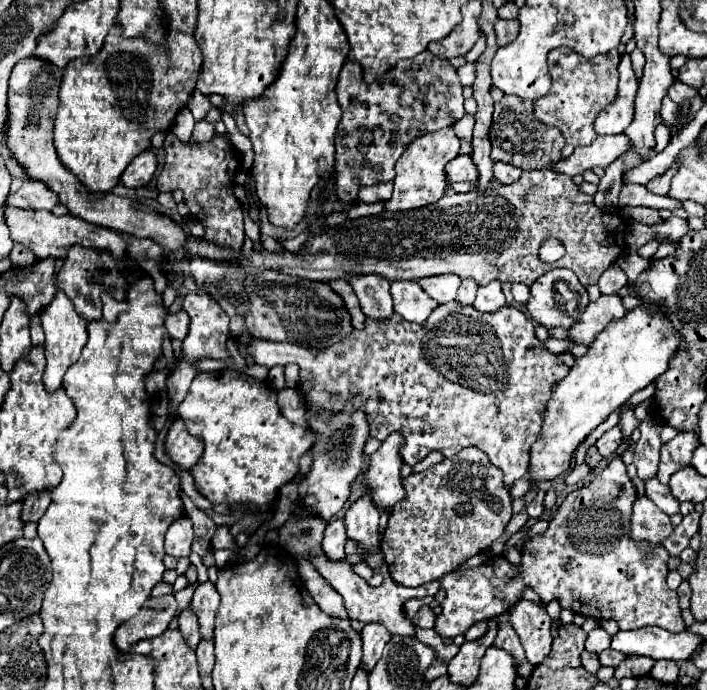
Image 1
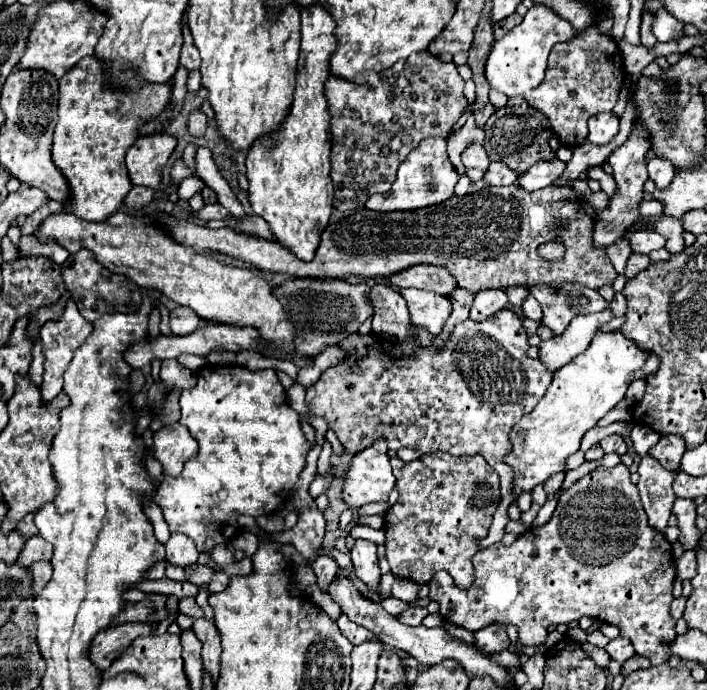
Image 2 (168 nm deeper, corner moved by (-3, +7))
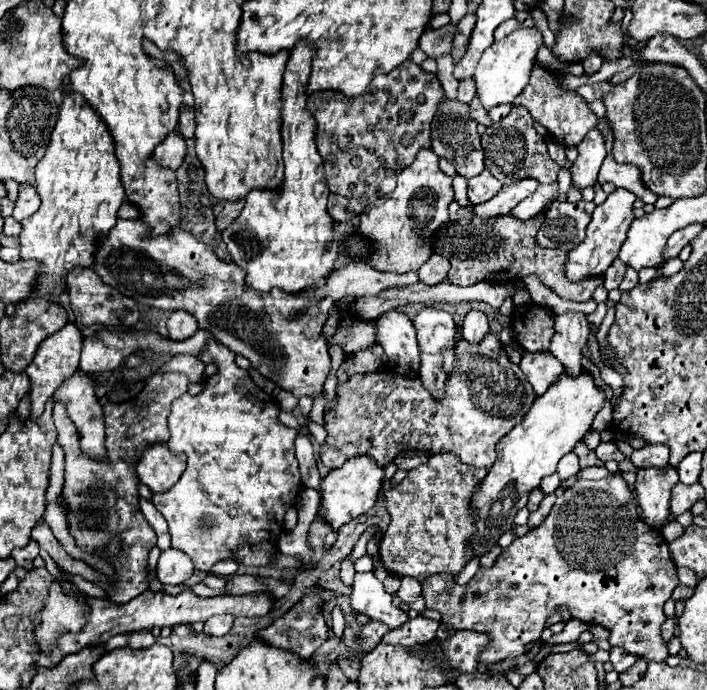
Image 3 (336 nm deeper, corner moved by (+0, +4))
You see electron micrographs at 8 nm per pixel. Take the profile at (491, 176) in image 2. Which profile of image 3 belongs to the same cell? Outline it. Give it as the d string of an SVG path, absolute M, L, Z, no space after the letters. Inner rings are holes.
M483 170L479 176L469 180L469 202L471 204L481 204L487 202L489 198L493 198L499 190L503 188L503 184L489 174L487 170Z

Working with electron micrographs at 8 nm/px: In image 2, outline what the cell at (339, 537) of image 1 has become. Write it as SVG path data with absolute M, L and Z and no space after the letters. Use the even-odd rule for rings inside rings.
M316 557L314 561L312 561L312 569L314 569L314 575L316 575L316 585L324 591L324 593L328 593L328 587L330 587L330 583L332 583L332 579L336 577L336 571L338 571L338 563L334 561L334 559L330 559L330 557Z

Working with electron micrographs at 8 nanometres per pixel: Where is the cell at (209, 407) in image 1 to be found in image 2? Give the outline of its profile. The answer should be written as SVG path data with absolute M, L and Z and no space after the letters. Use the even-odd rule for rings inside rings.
M206 365L198 371L198 383L180 397L182 417L180 423L188 427L190 435L198 441L198 453L184 463L184 471L178 477L166 477L156 489L154 501L162 507L164 519L172 533L184 533L194 539L200 553L212 553L218 545L228 543L234 536L228 527L239 527L238 515L270 515L280 509L290 497L294 483L298 481L310 443L300 429L298 413L288 405L284 387L274 371L248 371L240 365L212 367Z

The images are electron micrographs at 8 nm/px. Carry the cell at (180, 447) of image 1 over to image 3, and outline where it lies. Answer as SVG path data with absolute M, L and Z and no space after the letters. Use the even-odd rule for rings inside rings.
M155 442L145 448L137 462L137 476L151 488L153 494L171 488L185 470L185 454L175 454L165 442Z

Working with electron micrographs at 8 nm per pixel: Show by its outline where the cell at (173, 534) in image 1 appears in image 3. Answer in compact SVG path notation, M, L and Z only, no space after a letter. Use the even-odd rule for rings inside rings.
M169 548L161 552L161 558L157 562L157 578L163 584L183 584L193 574L193 562L183 550Z

